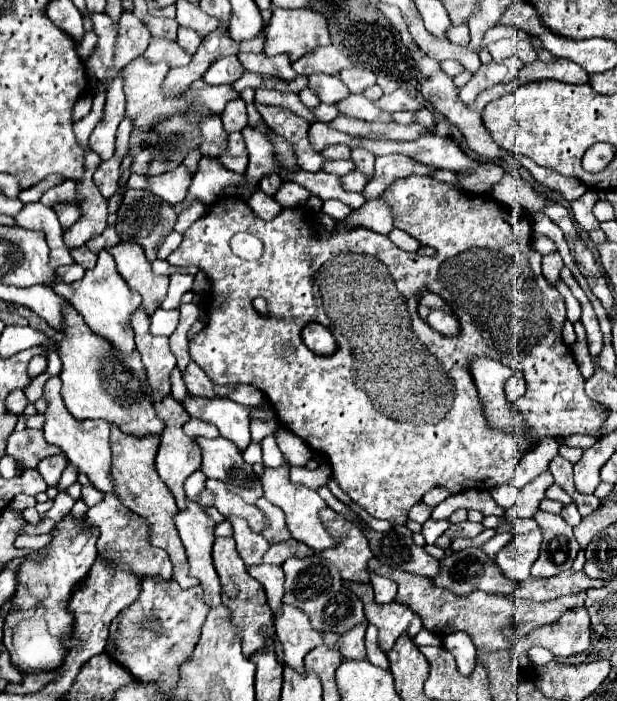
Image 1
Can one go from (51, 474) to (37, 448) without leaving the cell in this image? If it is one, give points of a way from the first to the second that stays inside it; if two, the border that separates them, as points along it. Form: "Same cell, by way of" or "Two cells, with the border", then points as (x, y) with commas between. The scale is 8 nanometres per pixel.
Two cells, with the border (37, 469), (37, 466), (41, 463), (41, 460), (44, 460), (49, 456), (57, 455), (62, 451)

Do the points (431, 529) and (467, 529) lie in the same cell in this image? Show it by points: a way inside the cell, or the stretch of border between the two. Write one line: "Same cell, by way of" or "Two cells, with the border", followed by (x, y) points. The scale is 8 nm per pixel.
Two cells, with the border (437, 543), (437, 540), (445, 532), (447, 532), (447, 530), (449, 530), (451, 524)

